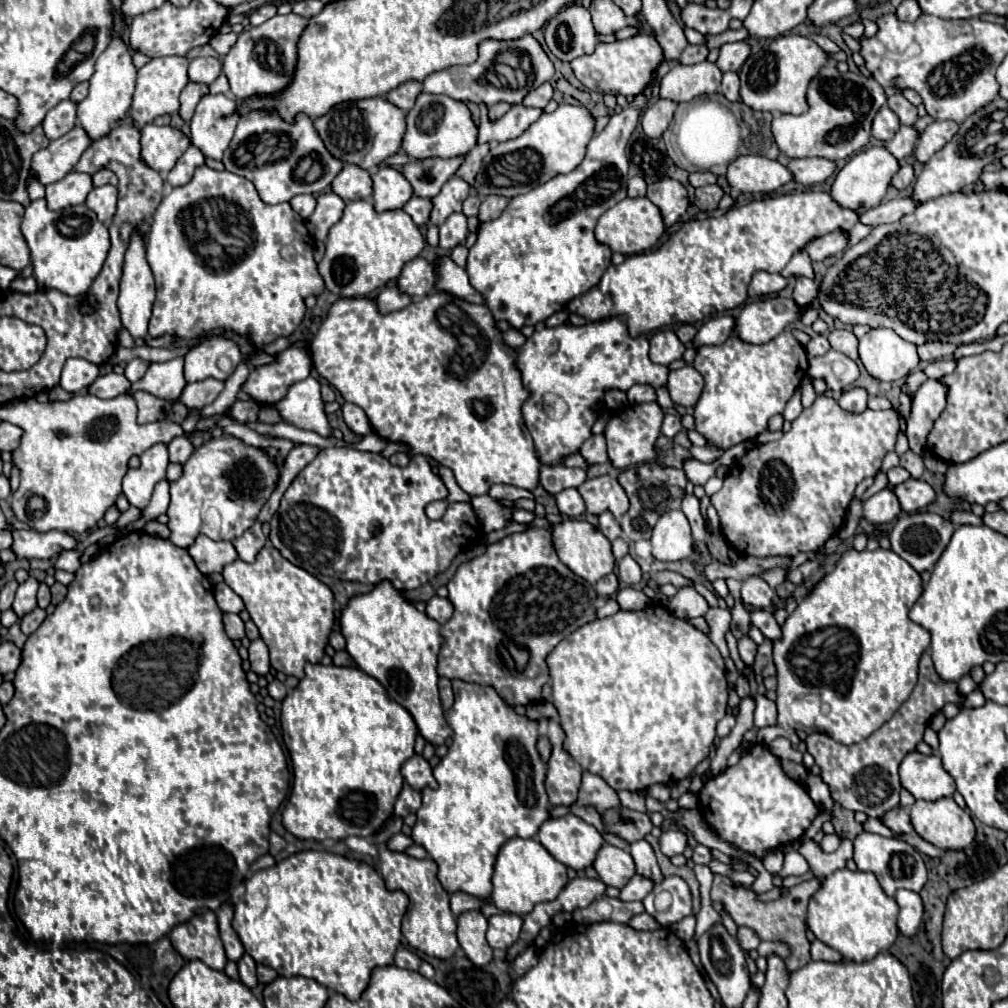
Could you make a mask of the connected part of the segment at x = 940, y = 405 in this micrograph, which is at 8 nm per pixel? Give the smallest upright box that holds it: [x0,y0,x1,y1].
[906,379,946,455]

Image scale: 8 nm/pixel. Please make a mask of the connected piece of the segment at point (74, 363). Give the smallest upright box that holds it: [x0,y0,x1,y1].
[60,359,98,393]

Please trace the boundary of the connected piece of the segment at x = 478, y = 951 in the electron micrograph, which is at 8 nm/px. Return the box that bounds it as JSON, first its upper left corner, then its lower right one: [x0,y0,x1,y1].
[458,911,492,967]

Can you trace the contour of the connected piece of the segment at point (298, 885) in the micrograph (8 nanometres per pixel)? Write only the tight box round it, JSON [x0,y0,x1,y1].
[232,851,408,1001]

